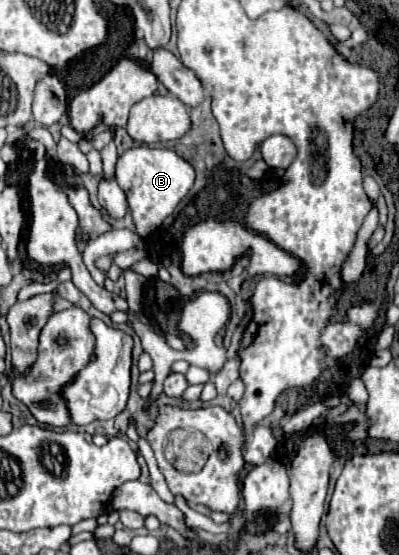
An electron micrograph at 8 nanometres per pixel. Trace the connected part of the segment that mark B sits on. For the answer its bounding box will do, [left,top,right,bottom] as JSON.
[116,146,194,238]

